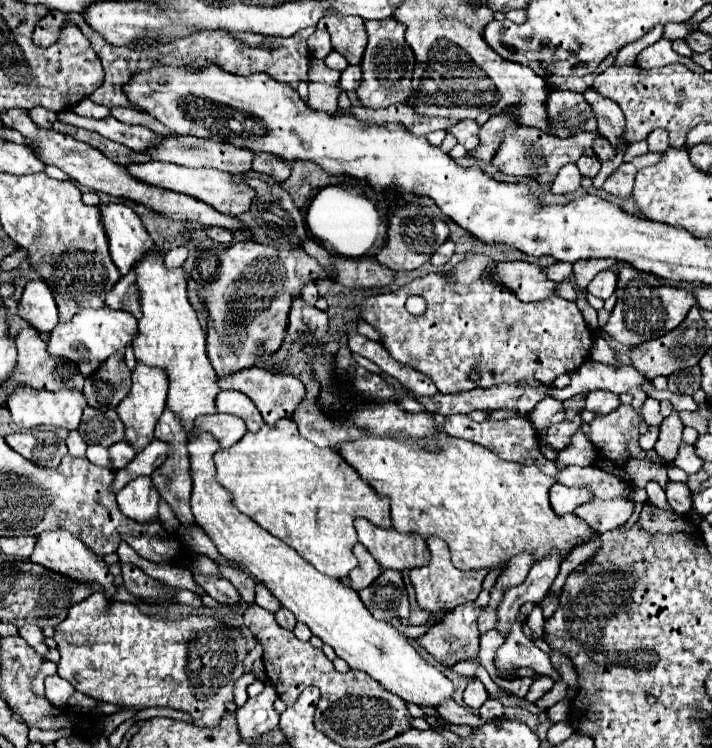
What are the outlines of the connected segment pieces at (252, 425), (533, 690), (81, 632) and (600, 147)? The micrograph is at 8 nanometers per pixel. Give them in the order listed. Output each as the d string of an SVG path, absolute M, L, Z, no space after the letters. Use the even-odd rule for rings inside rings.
M222 390L216 398L216 408L218 412L240 416L250 432L258 432L258 428L262 428L264 424L262 416L258 416L258 408L254 408L254 404L250 404L250 400L246 400L246 394L242 392Z
M538 678L538 680L534 680L534 684L530 686L530 690L528 690L528 694L526 694L526 700L528 702L536 702L538 698L542 698L550 688L554 686L554 680L552 678Z
M94 592L70 608L66 620L54 628L54 642L60 652L58 676L68 680L74 690L130 710L164 706L188 712L198 728L216 728L220 724L226 702L232 700L234 682L244 674L242 662L248 654L246 638L240 630L226 628L210 616L190 616L180 622L158 620L142 614L134 604L110 604L102 592Z
M596 136L596 138L594 138L592 150L596 152L596 156L598 156L600 160L612 160L612 158L616 156L616 152L614 152L612 144L610 144L604 136Z

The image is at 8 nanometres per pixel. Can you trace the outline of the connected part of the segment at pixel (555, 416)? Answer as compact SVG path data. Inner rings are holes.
M544 398L542 402L538 402L538 408L534 408L534 412L530 414L530 424L534 424L536 436L542 436L542 428L548 428L550 424L556 424L562 420L564 420L562 402L554 398Z

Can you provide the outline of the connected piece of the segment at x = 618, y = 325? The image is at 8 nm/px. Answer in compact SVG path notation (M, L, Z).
M628 264L620 266L620 270L618 270L616 296L618 296L618 302L616 302L616 308L614 308L608 324L604 326L604 332L626 346L642 344L646 340L664 336L666 332L670 332L674 326L678 326L686 318L686 314L690 312L692 306L696 306L692 292L672 288L672 286L660 282L658 276L638 272L636 268L628 266Z

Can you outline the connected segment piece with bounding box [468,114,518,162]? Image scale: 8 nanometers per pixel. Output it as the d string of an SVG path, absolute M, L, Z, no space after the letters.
M498 114L498 116L490 116L490 120L480 128L480 142L478 142L478 148L474 148L474 152L468 152L472 158L476 158L478 162L488 162L500 142L502 142L502 134L504 134L504 128L508 126L518 126L510 114Z

